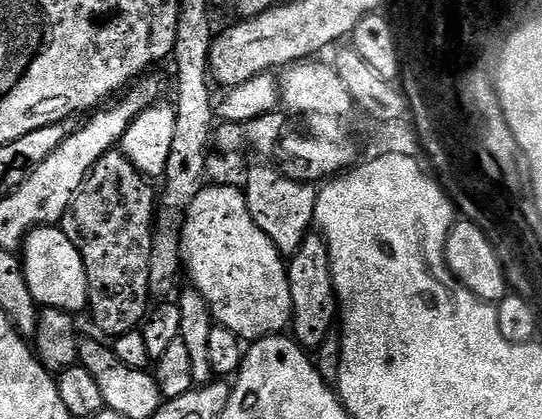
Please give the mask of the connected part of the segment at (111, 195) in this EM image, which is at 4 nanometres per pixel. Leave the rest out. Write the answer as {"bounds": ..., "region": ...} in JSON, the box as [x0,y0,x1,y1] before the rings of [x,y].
{"bounds":[62,150,158,338],"region":[[[113,150],[107,152],[102,158],[98,158],[98,162],[94,162],[94,166],[88,172],[88,177],[84,180],[84,185],[76,191],[76,196],[70,202],[70,206],[66,210],[62,227],[66,238],[70,238],[70,242],[74,242],[74,250],[78,250],[78,254],[82,254],[82,262],[86,266],[86,282],[88,283],[88,306],[87,311],[92,312],[92,320],[96,323],[96,328],[101,332],[101,337],[109,336],[115,338],[126,334],[127,332],[135,332],[144,323],[150,311],[150,293],[148,290],[148,279],[150,278],[150,250],[152,249],[152,230],[154,227],[154,213],[158,207],[157,189],[152,189],[148,177],[143,176],[141,172],[125,158],[123,152]]]}

